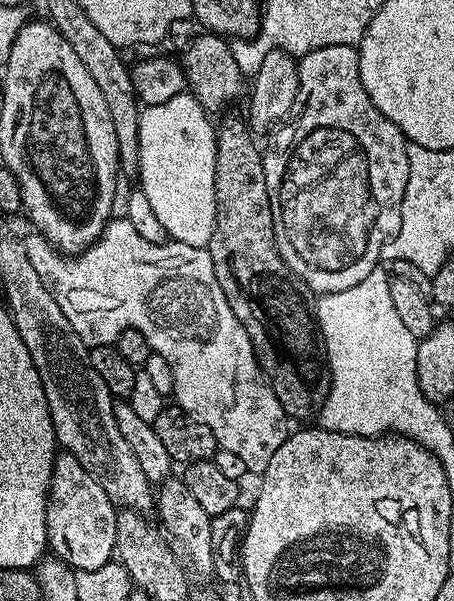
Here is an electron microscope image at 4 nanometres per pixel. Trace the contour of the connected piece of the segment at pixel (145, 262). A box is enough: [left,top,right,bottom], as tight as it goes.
[23,217,290,477]

